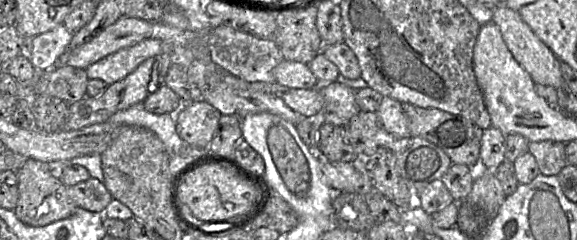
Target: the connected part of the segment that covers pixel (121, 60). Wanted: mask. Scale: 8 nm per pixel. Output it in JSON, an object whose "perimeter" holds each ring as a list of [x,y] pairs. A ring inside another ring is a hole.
{"perimeter":[[[148,38],[106,56],[85,71],[90,80],[100,79],[111,85],[125,78],[148,58],[162,53],[172,55],[172,45],[166,44],[160,39]]]}

